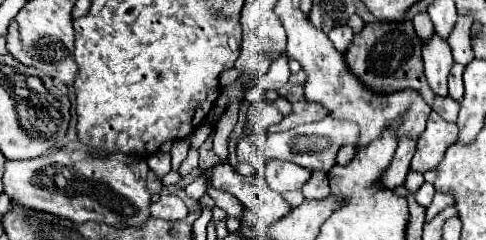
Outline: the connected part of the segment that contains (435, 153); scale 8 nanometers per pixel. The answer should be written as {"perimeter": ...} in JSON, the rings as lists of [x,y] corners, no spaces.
{"perimeter":[[[431,112],[427,128],[417,142],[417,152],[411,160],[411,170],[423,174],[427,170],[437,168],[447,146],[453,144],[455,140],[457,140],[457,124],[449,124],[447,120],[441,120],[441,116]]]}

